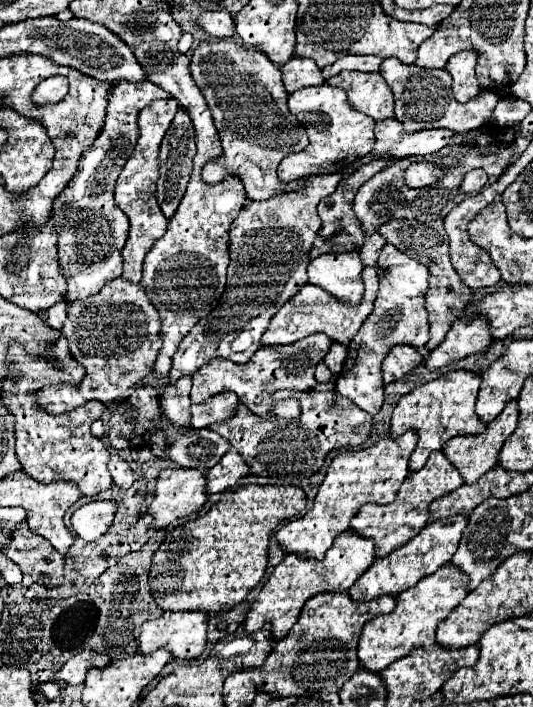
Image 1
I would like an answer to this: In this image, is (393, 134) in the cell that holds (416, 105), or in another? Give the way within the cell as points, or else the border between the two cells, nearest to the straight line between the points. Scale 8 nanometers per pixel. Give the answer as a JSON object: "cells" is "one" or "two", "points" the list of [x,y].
{"cells":"two","points":[[394,118],[402,124],[405,133],[416,133],[431,129],[450,129],[454,131],[454,134]]}

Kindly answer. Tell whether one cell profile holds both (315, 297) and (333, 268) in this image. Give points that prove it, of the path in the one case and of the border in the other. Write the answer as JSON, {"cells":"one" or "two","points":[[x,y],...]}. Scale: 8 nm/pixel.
{"cells":"two","points":[[308,282],[321,287],[321,289],[324,289],[330,296],[333,296],[342,304],[350,305],[351,307],[357,305]]}

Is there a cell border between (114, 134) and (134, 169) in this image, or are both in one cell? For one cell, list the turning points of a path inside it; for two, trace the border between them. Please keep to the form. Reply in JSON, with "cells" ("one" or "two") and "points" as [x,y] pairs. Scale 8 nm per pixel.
{"cells":"two","points":[[118,205],[114,198],[115,187],[119,175],[123,167],[125,167],[125,163],[134,153],[138,139],[138,116],[143,107]]}

